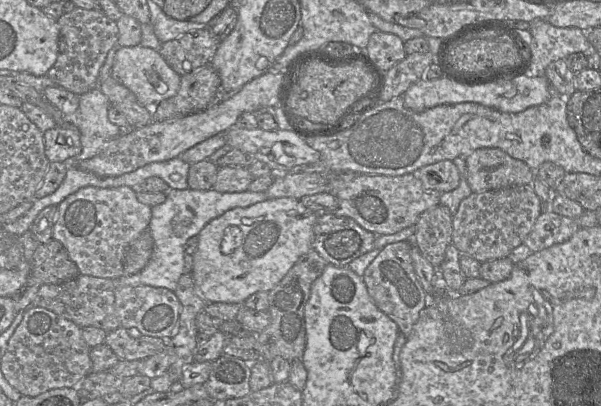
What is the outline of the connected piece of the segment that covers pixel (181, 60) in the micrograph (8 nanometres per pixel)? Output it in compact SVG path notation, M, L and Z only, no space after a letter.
M208 27L162 43L159 53L175 72L183 76L210 64L219 42Z

